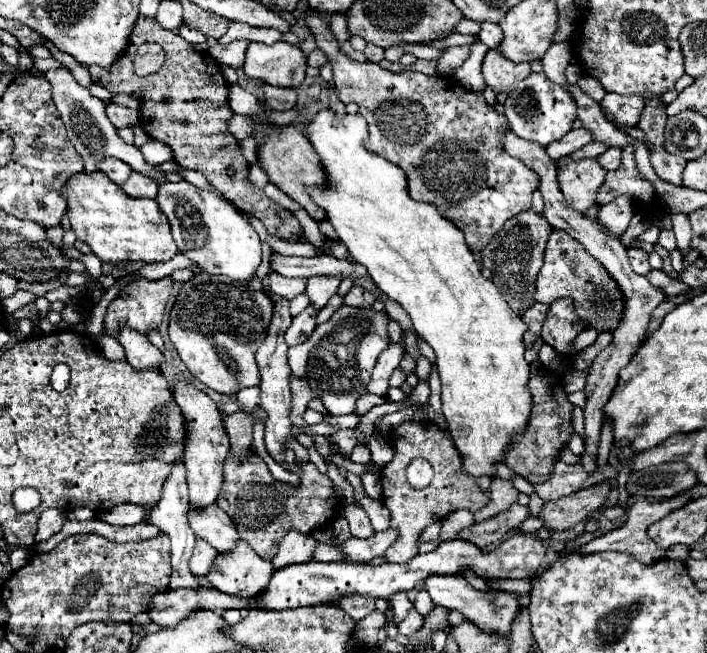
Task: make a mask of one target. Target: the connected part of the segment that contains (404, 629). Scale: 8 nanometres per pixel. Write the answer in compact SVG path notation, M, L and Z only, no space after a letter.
M413 607L413 609L409 609L407 617L397 625L397 631L399 631L401 635L409 635L411 631L419 629L419 627L421 627L421 623L423 623L423 617L421 617L421 615L417 613L417 609Z

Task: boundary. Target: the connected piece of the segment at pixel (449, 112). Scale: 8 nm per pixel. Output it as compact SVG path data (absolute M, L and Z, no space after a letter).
M309 17L309 25L315 33L319 49L327 53L329 63L333 65L333 79L339 91L339 99L343 103L357 103L359 113L369 123L367 149L399 165L407 173L409 195L415 201L437 205L443 217L455 221L457 227L465 233L465 241L473 253L481 251L507 219L531 207L531 195L539 187L539 175L535 175L535 171L529 169L521 159L507 155L507 151L503 149L503 129L509 129L509 123L505 115L499 115L485 103L483 95L463 91L463 87L455 83L455 77L429 77L415 71L393 73L371 61L357 63L339 49L337 39L323 21Z

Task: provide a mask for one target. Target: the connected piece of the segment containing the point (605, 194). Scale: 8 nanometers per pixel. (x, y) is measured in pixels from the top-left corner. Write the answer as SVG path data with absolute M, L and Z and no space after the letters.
M625 147L621 165L615 171L607 171L605 183L597 195L597 203L605 205L613 201L617 195L631 195L639 207L649 205L649 203L653 207L655 193L653 193L651 183L637 173L635 159L633 159L633 147Z

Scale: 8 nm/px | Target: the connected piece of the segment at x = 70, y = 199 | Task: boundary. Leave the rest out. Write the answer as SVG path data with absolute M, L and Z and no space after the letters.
M101 171L95 173L77 173L67 179L61 187L63 197L67 199L67 217L75 235L91 247L91 251L109 263L117 261L169 261L179 251L167 217L159 209L155 199L133 199L123 193L123 189Z

